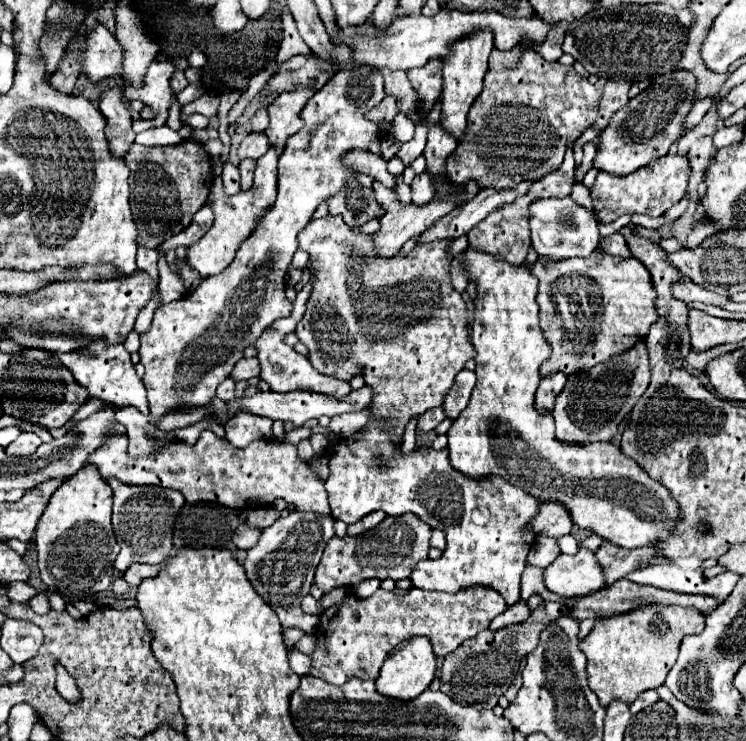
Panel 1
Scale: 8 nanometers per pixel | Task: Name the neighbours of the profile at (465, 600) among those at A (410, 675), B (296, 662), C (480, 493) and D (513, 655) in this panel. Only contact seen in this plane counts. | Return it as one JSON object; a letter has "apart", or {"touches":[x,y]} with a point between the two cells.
{"A":{"touches":[403,642]},"B":{"touches":[310,665]},"C":{"touches":[463,588]},"D":{"touches":[465,640]}}

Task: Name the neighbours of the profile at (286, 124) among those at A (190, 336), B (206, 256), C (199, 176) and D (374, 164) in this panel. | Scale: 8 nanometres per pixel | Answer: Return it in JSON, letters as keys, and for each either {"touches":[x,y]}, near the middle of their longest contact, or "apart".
{"A":{"touches":[302,122]},"B":{"touches":[275,149]},"C":"apart","D":"apart"}

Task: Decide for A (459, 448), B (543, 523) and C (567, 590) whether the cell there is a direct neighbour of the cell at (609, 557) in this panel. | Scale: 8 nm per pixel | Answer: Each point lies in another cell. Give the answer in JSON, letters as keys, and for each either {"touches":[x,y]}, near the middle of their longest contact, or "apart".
{"A":{"touches":[627,548]},"B":"apart","C":{"touches":[601,569]}}

